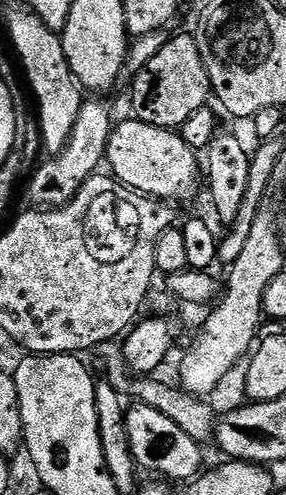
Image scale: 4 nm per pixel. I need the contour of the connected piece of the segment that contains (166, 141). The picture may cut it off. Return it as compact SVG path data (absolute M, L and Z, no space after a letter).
M129 119L115 126L109 139L106 165L112 169L111 176L115 177L129 189L135 189L143 193L145 197L155 197L157 201L177 203L176 201L188 201L200 189L200 177L202 181L202 165L196 162L197 150L184 142L179 132L162 127L154 127L150 123L142 123L135 119Z

